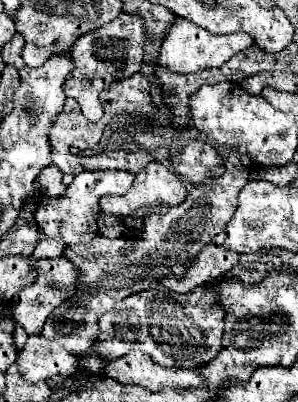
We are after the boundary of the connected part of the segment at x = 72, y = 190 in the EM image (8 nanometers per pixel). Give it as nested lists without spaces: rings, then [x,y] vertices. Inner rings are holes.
[[[81,171],[73,177],[67,193],[63,197],[45,197],[35,211],[35,221],[43,229],[43,233],[51,239],[63,239],[65,245],[91,241],[97,233],[97,217],[99,217],[99,199],[103,195],[123,195],[129,191],[129,181],[123,181],[119,171]]]

